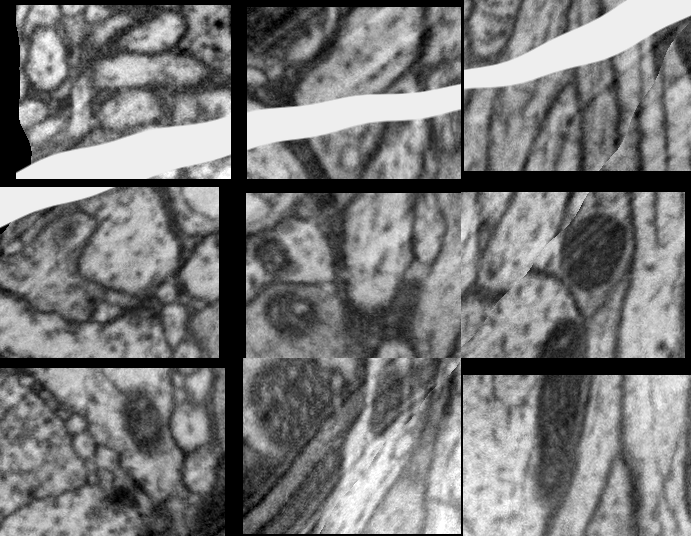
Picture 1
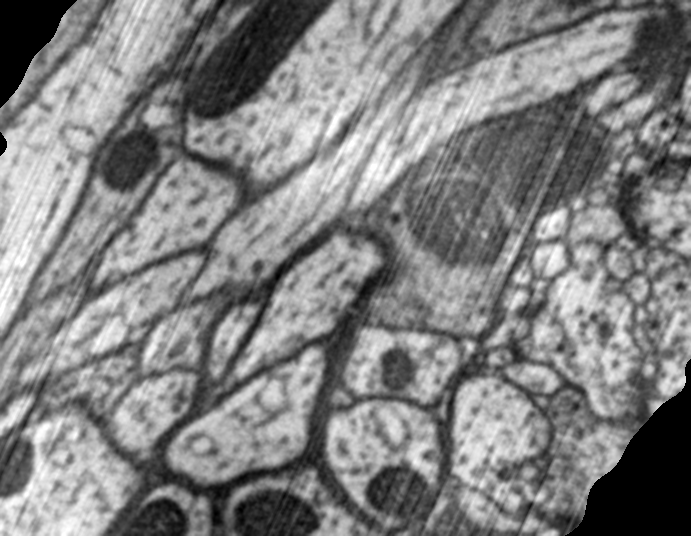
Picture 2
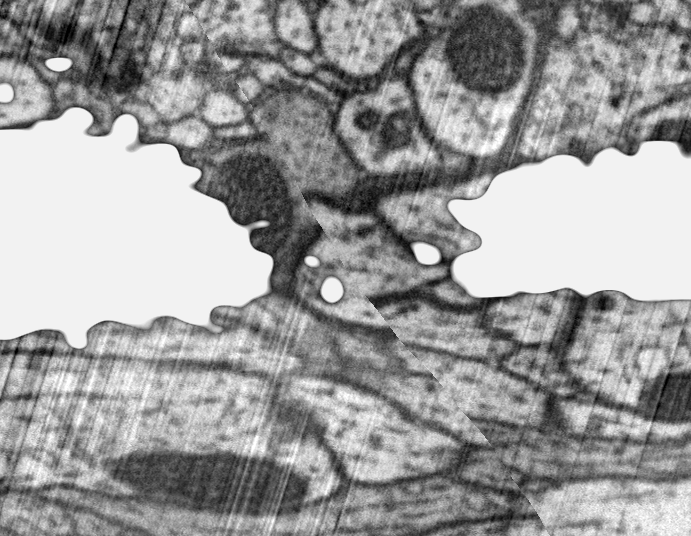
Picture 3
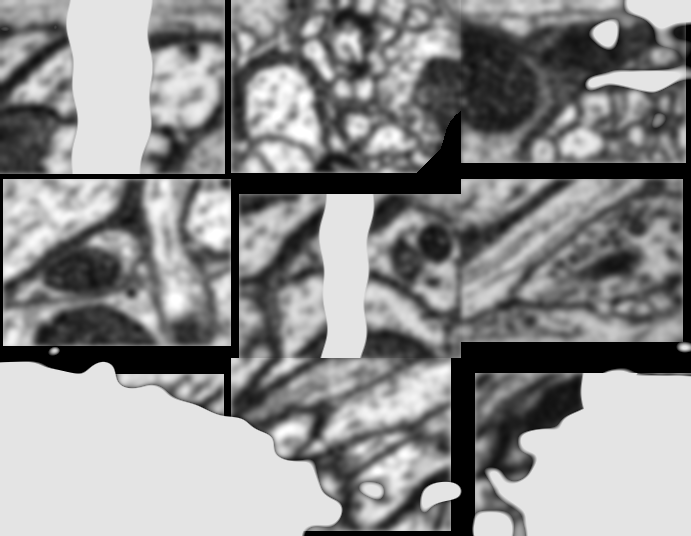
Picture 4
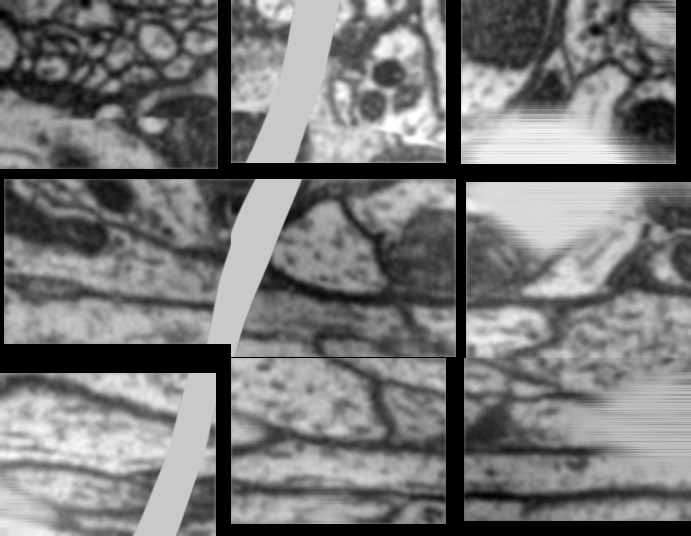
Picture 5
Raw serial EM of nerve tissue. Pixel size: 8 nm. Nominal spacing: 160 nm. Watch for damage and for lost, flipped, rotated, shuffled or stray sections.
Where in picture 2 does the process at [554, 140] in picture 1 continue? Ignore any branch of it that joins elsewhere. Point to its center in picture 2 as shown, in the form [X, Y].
[190, 201]

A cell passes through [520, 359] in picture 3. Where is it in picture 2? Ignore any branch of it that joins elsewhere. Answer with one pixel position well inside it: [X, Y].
[102, 383]

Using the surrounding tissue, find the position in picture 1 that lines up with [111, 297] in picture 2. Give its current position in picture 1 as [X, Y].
[527, 144]

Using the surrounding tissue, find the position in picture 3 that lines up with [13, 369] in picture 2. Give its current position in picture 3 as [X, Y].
[619, 455]

